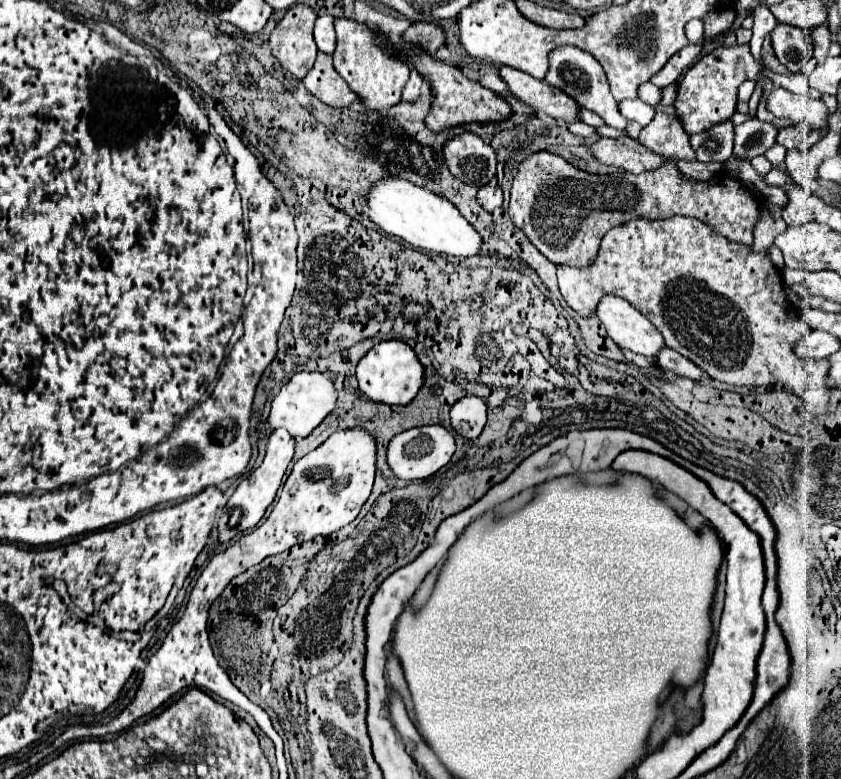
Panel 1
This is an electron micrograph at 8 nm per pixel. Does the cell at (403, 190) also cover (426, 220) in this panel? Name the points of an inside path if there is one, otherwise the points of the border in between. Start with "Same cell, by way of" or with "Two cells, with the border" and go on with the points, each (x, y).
Same cell, by way of (409, 207)

